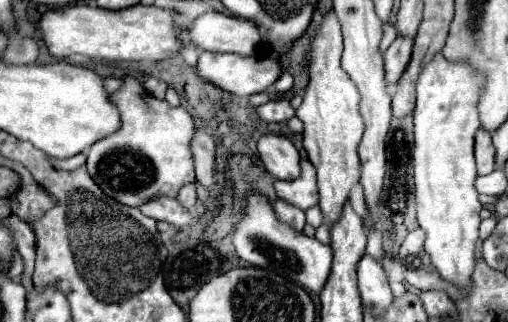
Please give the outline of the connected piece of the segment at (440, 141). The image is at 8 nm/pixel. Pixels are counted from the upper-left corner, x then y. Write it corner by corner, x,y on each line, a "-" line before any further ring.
436,53
434,59
424,65
418,87
416,87
416,107
414,107
414,197
416,197
416,221
426,233
426,253
432,265
438,269
440,277
454,287
468,291
472,287
472,273
476,267
474,245
478,241
480,209
478,193
474,189
476,163
474,163
474,135
480,129
478,117
478,97
484,77
476,73
468,63
452,63

